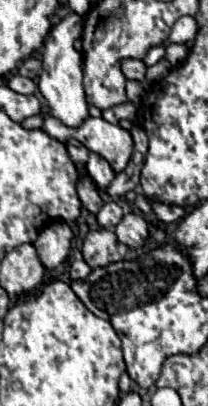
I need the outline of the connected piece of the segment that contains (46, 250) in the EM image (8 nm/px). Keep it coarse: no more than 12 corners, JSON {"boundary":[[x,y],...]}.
{"boundary":[[52,222],[34,242],[46,268],[66,260],[72,230]]}

